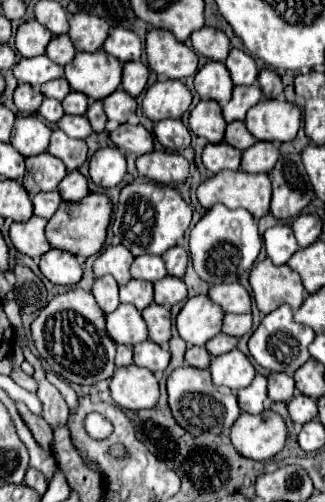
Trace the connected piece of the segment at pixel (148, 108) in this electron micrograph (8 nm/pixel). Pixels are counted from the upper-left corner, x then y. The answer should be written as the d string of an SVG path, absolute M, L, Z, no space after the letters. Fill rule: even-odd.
M164 80L152 84L142 100L142 112L152 120L160 122L164 118L182 118L190 108L192 94L180 80Z

